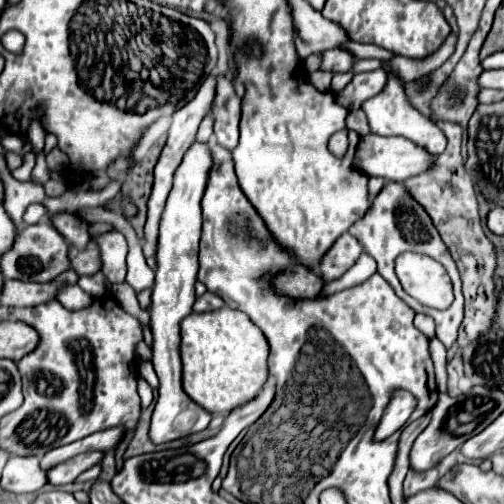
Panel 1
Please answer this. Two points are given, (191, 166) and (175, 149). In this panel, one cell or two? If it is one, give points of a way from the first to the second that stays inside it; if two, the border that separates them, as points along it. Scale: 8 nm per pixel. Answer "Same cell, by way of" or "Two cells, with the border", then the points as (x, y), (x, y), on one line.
Two cells, with the border (158, 239), (161, 215), (172, 189), (176, 170), (180, 167), (186, 152), (195, 142)

